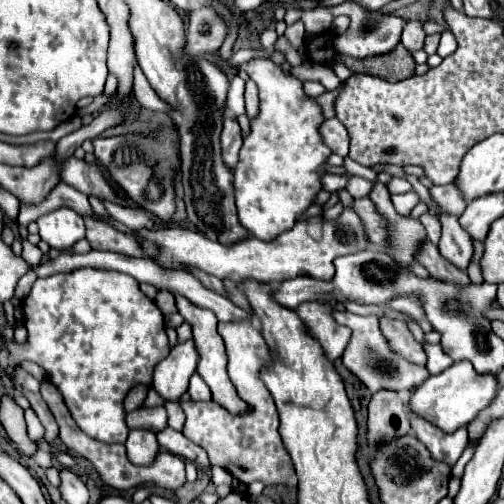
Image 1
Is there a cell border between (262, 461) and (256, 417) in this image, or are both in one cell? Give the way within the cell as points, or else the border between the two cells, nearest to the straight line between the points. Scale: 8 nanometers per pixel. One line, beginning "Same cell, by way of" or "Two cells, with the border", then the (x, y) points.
Same cell, by way of (257, 439)

